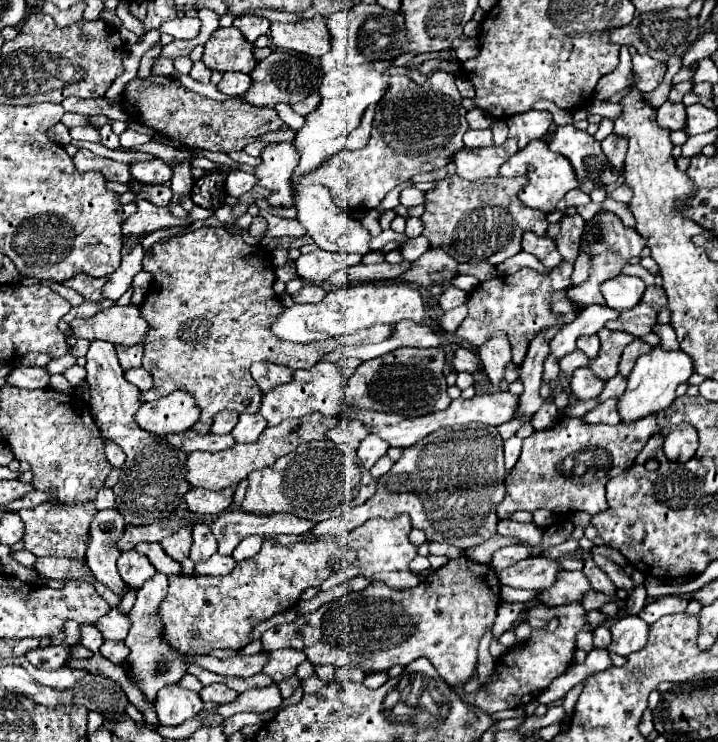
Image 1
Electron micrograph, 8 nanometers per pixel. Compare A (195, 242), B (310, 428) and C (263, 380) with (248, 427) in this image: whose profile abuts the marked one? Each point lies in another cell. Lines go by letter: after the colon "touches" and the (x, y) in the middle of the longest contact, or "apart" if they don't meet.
A: touches (249, 413)
B: touches (252, 441)
C: apart

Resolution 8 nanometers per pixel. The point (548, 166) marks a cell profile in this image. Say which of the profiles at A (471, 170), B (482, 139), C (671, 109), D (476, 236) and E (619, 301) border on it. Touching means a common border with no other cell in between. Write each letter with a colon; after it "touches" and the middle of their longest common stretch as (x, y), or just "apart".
A: touches (506, 161)
B: apart
C: apart
D: touches (519, 192)
E: apart

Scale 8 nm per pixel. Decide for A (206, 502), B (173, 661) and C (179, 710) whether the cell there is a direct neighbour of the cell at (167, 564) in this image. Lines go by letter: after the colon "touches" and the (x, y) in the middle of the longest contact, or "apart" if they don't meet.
A: apart
B: touches (162, 573)
C: apart

